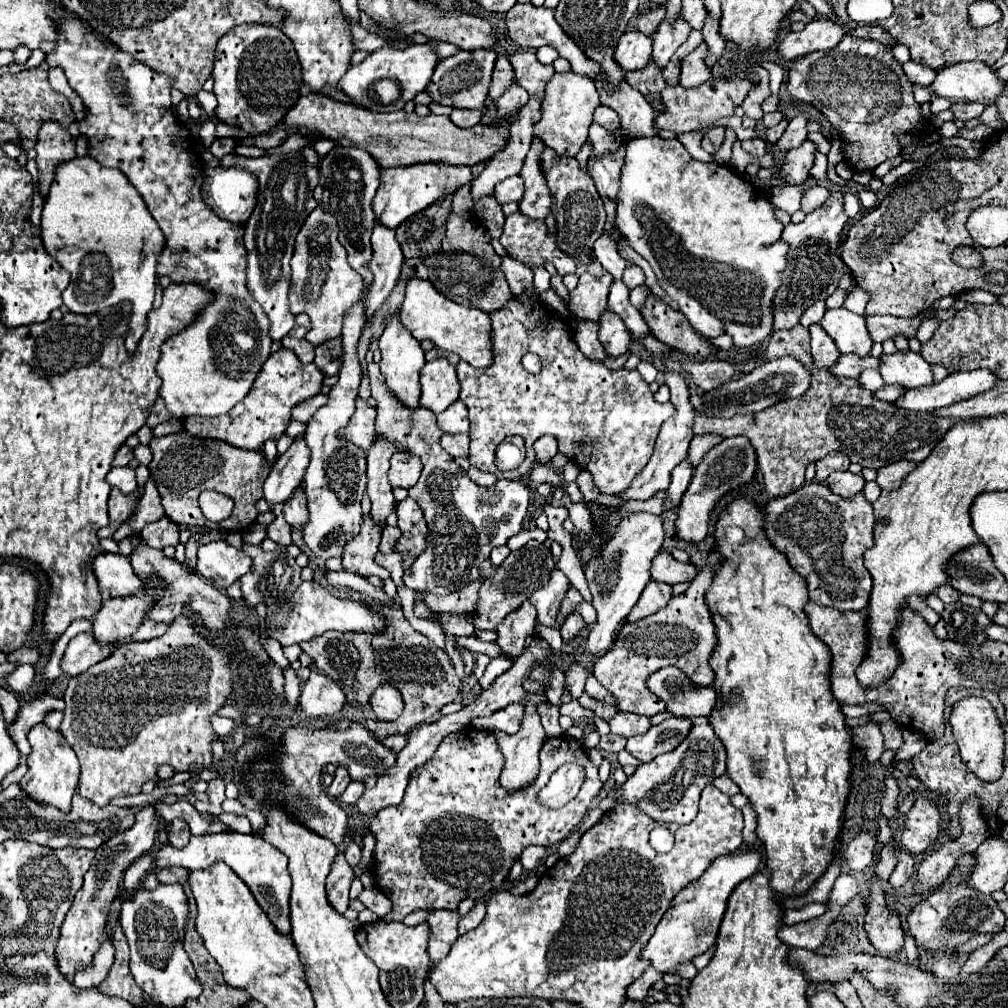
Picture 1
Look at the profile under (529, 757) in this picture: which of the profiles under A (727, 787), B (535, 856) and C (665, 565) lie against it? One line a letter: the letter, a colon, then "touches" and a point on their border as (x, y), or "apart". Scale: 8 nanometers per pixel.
A: apart
B: apart
C: apart

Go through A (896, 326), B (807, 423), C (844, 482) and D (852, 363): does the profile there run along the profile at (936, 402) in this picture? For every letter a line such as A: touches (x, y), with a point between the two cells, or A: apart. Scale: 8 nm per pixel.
A: apart
B: touches (910, 409)
C: apart
D: apart

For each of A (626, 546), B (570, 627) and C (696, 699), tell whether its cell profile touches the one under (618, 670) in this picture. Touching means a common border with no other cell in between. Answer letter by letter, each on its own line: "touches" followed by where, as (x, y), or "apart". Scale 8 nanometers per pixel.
A: touches (616, 633)
B: apart
C: touches (681, 671)

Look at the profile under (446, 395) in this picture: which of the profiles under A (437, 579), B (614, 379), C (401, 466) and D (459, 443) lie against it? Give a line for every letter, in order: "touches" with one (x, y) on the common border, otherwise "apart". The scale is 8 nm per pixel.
A: touches (427, 409)
B: touches (459, 381)
C: apart
D: apart

